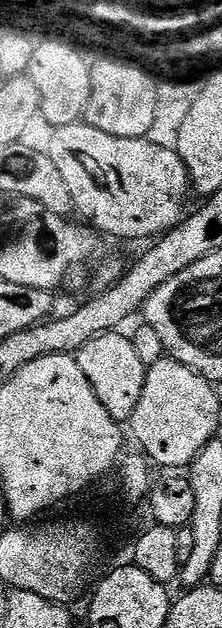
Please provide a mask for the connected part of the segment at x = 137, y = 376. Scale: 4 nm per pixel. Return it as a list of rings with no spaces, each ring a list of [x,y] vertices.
[[[125,332],[97,334],[95,340],[87,340],[76,355],[79,368],[83,368],[83,376],[87,376],[87,384],[99,396],[99,404],[107,408],[107,412],[118,424],[125,424],[132,419],[135,408],[139,408],[139,396],[143,396],[143,384],[147,367],[135,352],[132,337]]]

